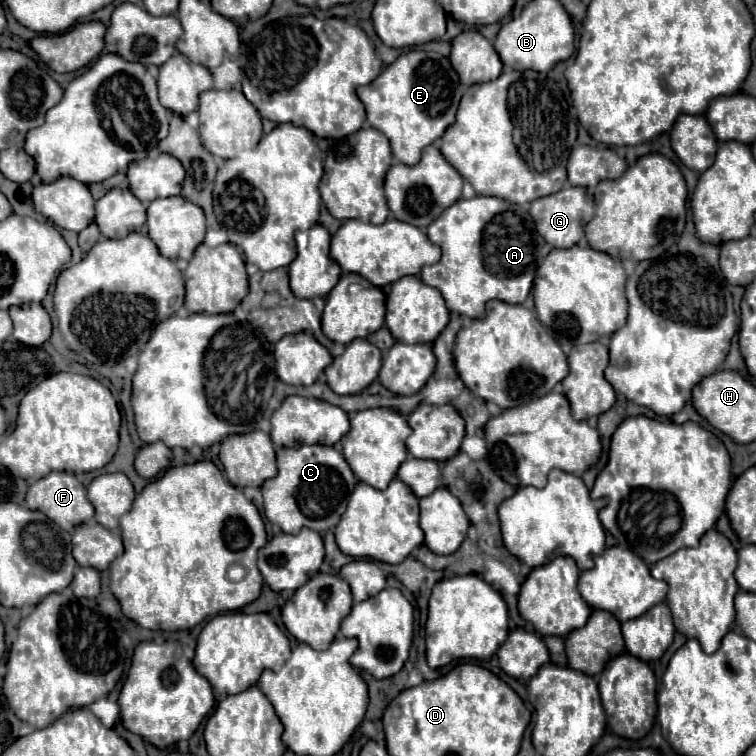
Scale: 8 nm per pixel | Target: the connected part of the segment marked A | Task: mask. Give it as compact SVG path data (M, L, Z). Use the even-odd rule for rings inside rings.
M476 196L472 200L460 198L456 204L446 208L446 212L442 212L442 216L434 220L434 224L428 226L428 238L442 248L442 258L438 264L422 268L422 282L442 292L448 310L454 310L468 318L482 318L484 304L488 300L522 304L532 288L538 266L538 248L542 242L534 228L534 222L526 214L528 212L524 212L520 206L494 196Z

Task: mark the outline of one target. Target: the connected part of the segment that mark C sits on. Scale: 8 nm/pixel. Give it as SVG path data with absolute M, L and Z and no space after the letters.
M332 446L278 448L278 474L262 484L264 514L284 532L294 534L300 528L326 532L334 528L346 510L348 496L354 492L356 476L346 464L342 452Z

